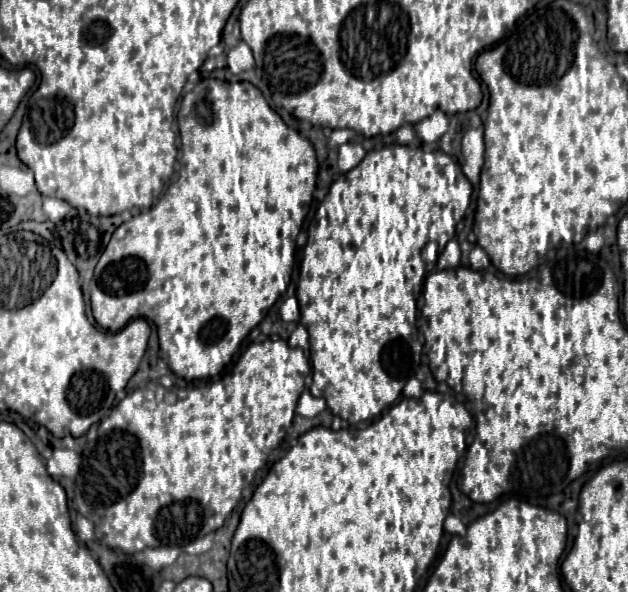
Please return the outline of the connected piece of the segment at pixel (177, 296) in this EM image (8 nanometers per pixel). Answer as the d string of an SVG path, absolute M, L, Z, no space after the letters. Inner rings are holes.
M213 78L201 79L194 86L194 90L190 94L186 94L181 101L182 104L180 102L178 109L178 128L180 128L180 140L182 140L182 158L180 158L178 180L166 188L166 192L160 196L156 206L152 206L148 212L132 216L128 222L124 222L116 228L116 232L112 234L108 246L104 248L104 252L96 264L90 306L92 306L92 314L94 314L96 322L110 332L118 332L136 316L152 318L158 332L162 360L166 356L166 362L176 376L180 376L184 380L196 380L196 378L221 375L222 370L232 361L232 356L238 350L240 342L248 336L248 332L252 328L256 328L260 324L260 320L266 316L270 306L286 292L286 286L290 282L295 264L294 256L298 232L302 228L304 216L308 214L312 194L316 188L318 162L316 162L314 146L306 138L302 138L296 130L288 128L284 124L284 120L268 106L262 92L250 82L230 84L230 82Z

